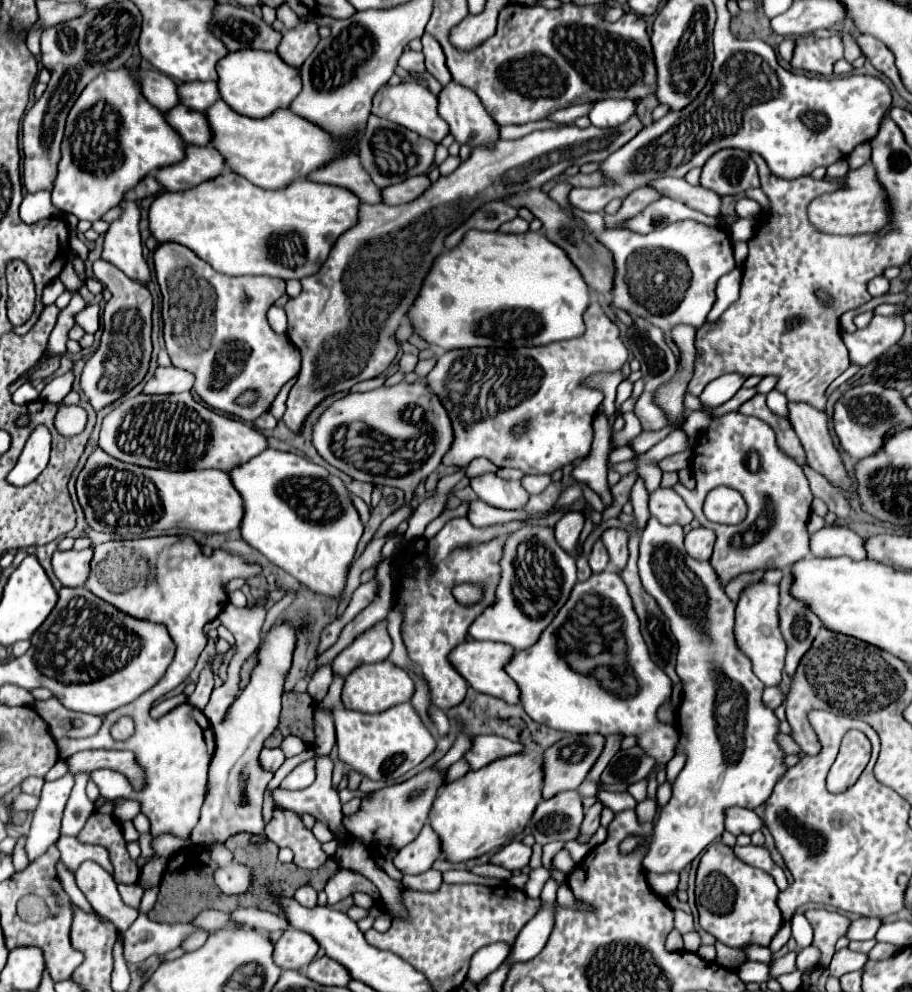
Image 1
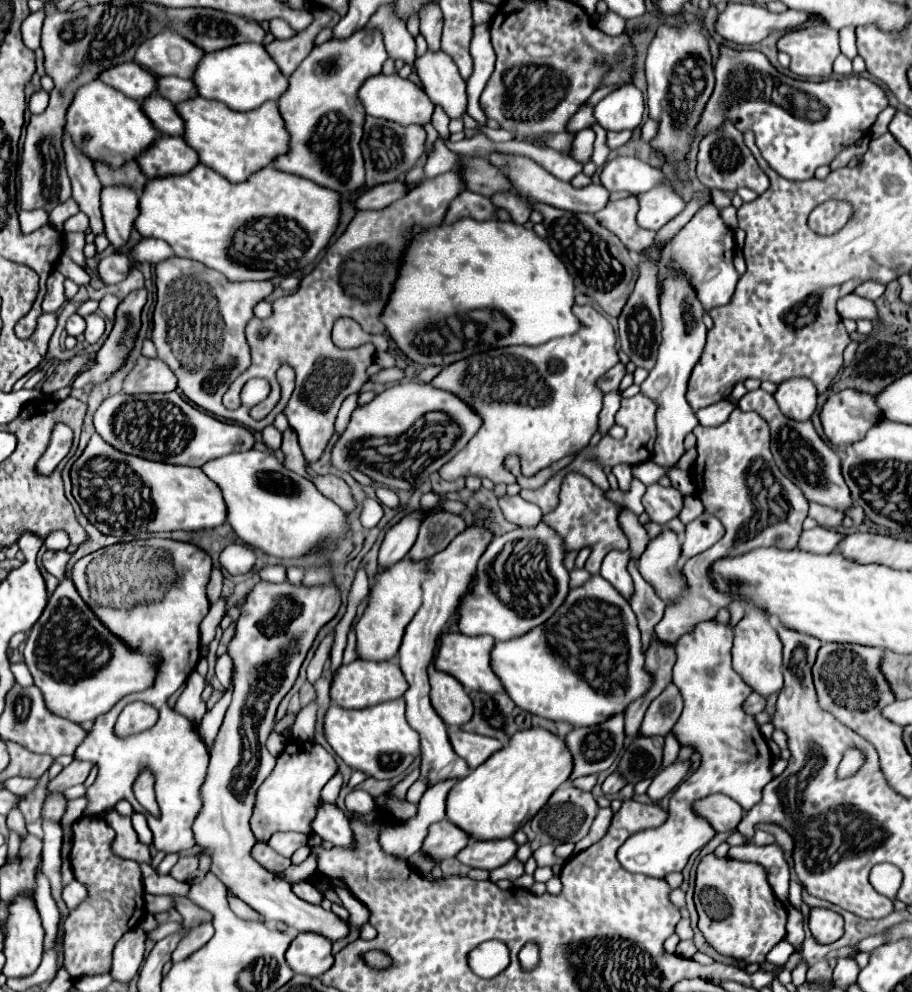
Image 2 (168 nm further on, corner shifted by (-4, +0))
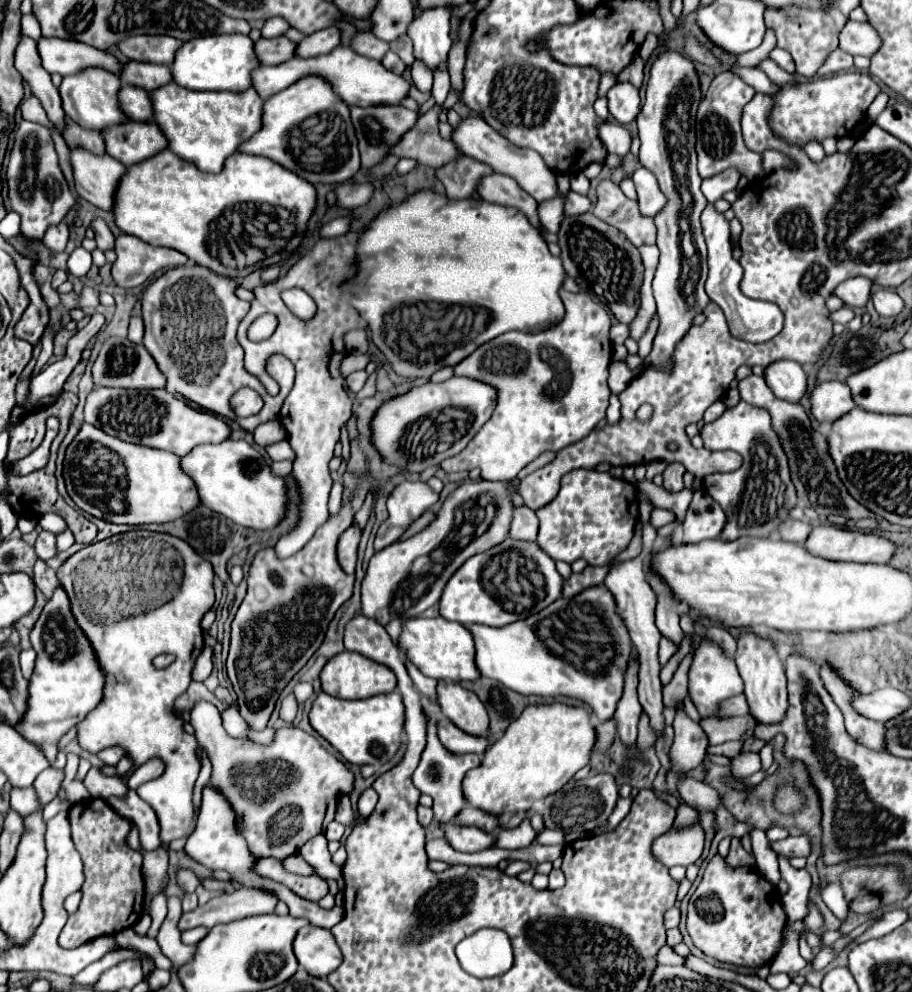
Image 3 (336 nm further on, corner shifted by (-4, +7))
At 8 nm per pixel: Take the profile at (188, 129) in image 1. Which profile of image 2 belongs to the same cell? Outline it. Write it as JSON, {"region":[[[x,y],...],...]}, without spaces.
{"region":[[[148,96],[146,100],[140,102],[144,114],[148,116],[148,120],[152,120],[152,126],[162,132],[162,134],[170,134],[170,136],[182,136],[184,134],[184,122],[180,120],[174,104],[170,100],[164,100],[162,96]]]}

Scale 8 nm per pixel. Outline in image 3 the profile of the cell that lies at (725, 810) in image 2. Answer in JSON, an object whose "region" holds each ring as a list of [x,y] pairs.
{"region":[[[680,777],[680,781],[678,781],[678,793],[680,793],[682,801],[688,803],[698,813],[702,813],[702,811],[716,813],[716,809],[722,807],[720,793],[716,789],[712,789],[710,785],[702,783],[702,781],[696,781],[696,779]]]}

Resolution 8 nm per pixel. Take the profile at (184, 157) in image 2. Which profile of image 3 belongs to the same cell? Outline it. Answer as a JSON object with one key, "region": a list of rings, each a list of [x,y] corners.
{"region":[[[128,121],[124,125],[104,131],[102,135],[110,157],[118,159],[126,167],[132,167],[146,157],[154,157],[154,153],[168,149],[168,141],[164,139],[162,129],[152,121]]]}

